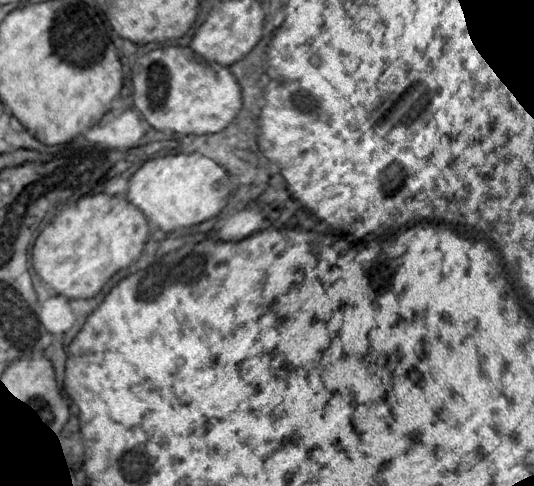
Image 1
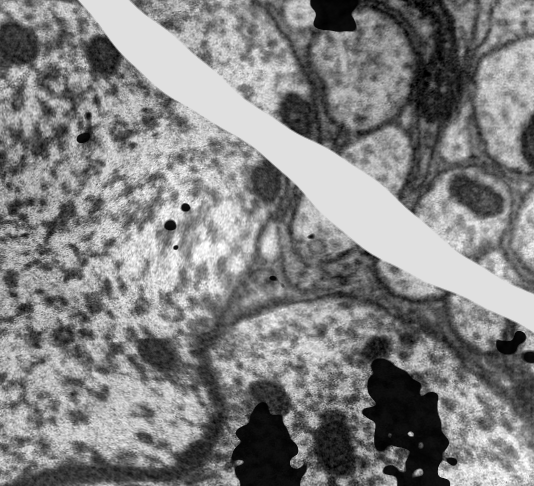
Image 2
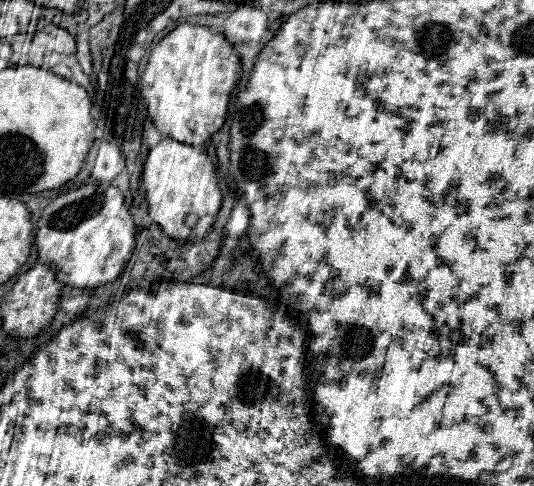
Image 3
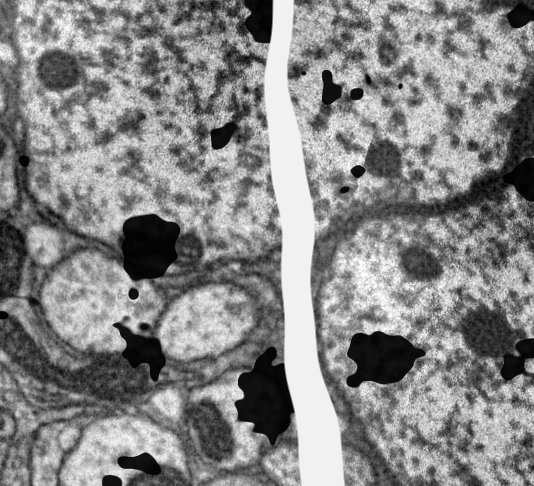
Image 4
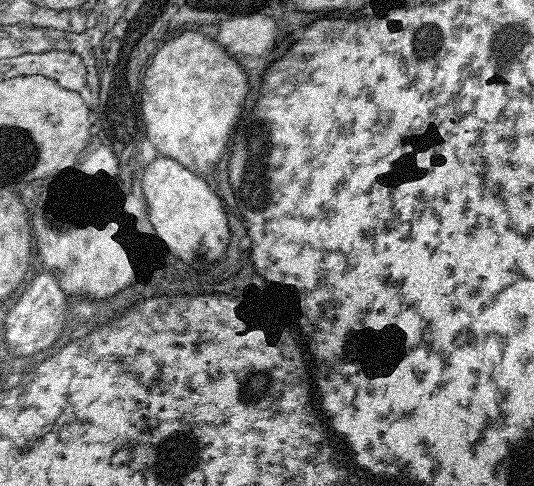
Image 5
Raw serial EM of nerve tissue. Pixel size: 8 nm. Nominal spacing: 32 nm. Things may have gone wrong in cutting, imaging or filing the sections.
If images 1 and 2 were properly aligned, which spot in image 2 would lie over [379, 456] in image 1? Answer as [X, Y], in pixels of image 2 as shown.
[20, 275]

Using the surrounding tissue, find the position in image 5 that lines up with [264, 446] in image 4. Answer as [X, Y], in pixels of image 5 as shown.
[61, 273]

